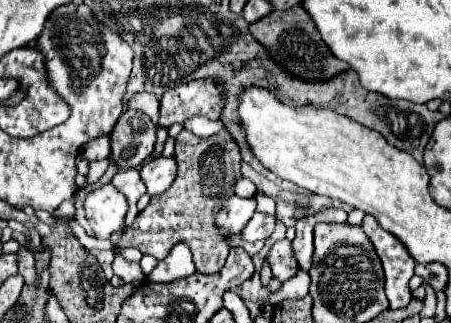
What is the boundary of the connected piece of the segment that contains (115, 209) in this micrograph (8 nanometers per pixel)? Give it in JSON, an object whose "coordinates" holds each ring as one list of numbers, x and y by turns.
{"coordinates":[[107,184,89,192,85,200,85,212,95,238,105,240,111,238,113,232,125,228,127,200,113,184]]}

